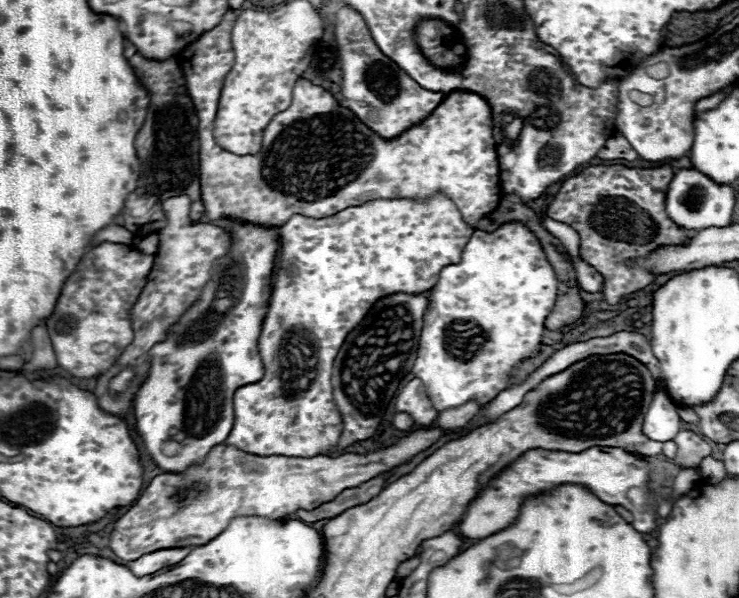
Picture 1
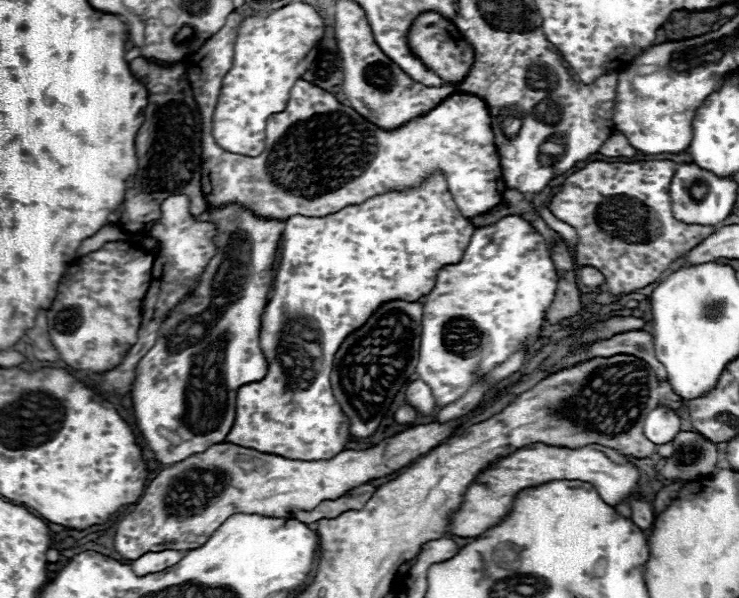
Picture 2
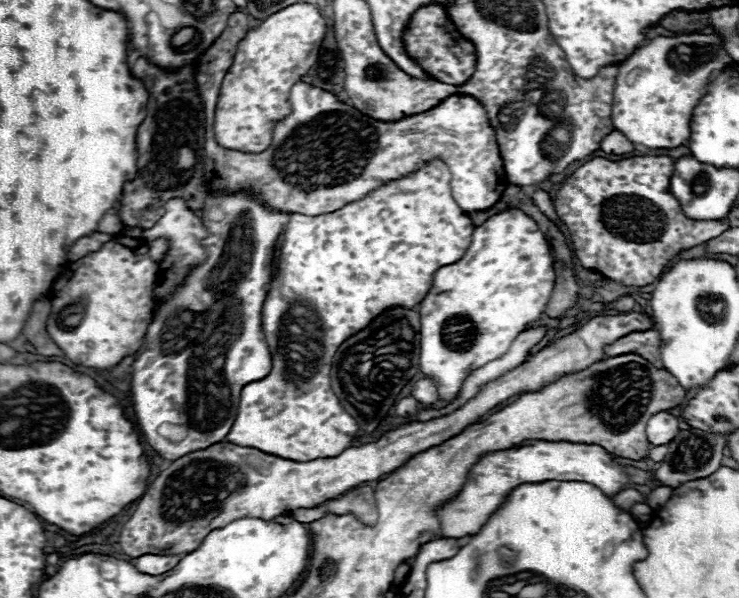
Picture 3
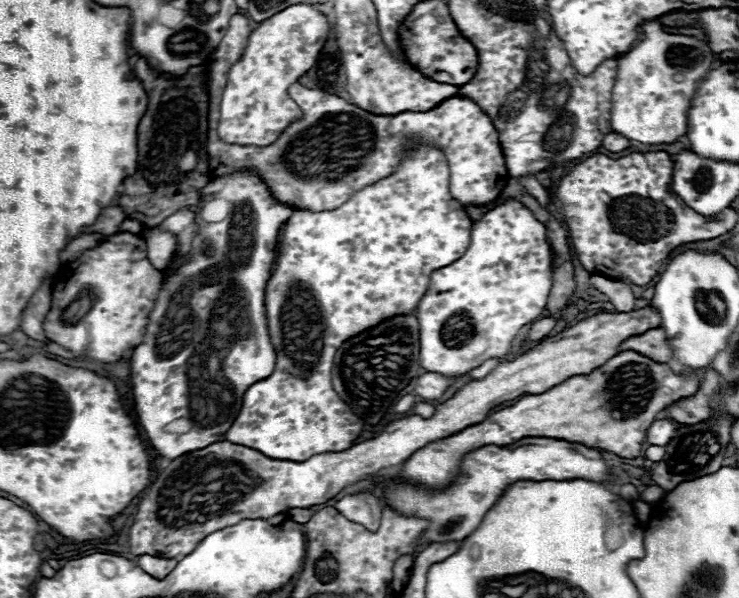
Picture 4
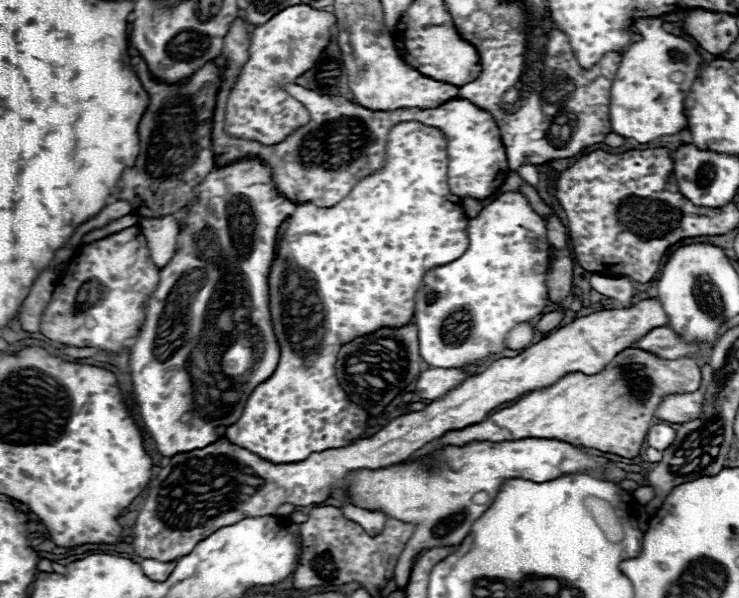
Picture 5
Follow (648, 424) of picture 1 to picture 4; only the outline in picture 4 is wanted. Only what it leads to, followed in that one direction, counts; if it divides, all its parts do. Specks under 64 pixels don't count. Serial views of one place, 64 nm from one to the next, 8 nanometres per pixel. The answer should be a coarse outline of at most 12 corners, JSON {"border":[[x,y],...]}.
{"border":[[660,418],[650,424],[646,440],[666,446],[676,434],[676,422]]}

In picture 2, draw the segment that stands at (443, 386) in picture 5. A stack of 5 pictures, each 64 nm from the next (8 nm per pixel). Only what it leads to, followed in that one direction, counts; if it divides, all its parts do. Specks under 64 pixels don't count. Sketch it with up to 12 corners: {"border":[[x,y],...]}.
{"border":[[422,380],[410,382],[404,402],[422,416],[434,416],[432,390]]}

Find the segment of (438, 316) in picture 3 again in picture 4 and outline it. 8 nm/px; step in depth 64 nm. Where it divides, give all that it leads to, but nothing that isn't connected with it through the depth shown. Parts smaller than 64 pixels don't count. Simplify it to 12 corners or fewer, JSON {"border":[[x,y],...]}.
{"border":[[508,200],[416,308],[420,366],[504,356],[552,288],[546,228]]}

